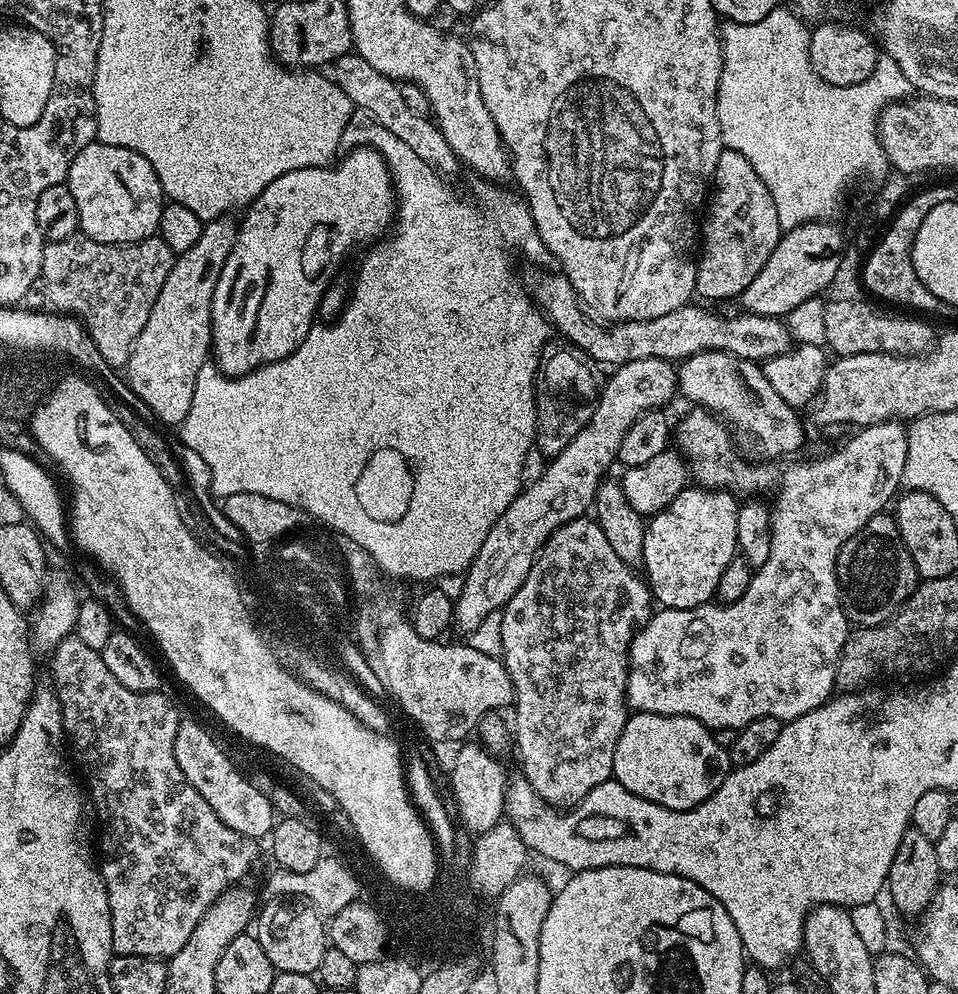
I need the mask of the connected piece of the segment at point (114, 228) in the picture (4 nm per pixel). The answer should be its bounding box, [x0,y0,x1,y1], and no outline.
[66,144,166,244]

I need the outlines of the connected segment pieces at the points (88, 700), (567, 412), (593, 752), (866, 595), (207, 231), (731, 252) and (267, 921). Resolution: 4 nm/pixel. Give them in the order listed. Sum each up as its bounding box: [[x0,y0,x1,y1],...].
[[50,634,257,958],[534,342,602,458],[499,515,654,810],[836,515,918,628],[126,215,238,426],[695,148,781,302],[254,898,326,976]]

